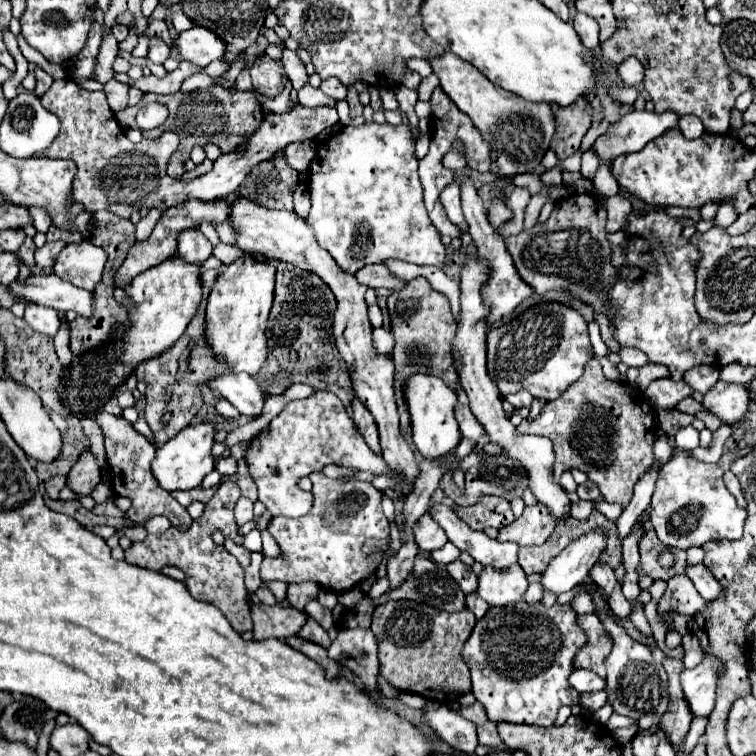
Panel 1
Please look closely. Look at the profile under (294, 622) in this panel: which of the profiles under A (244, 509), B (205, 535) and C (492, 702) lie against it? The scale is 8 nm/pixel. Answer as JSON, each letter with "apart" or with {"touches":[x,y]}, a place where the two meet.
{"A":"apart","B":{"touches":[251,618]},"C":"apart"}

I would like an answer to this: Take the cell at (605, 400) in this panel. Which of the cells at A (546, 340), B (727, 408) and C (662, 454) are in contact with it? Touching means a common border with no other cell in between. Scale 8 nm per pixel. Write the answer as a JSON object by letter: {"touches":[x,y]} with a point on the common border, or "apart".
{"A":{"touches":[572,383]},"B":"apart","C":{"touches":[652,447]}}

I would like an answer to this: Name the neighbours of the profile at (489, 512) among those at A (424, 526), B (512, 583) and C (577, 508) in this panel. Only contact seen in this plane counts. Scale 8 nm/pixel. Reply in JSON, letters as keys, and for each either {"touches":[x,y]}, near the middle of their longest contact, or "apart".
{"A":"apart","B":"apart","C":"apart"}

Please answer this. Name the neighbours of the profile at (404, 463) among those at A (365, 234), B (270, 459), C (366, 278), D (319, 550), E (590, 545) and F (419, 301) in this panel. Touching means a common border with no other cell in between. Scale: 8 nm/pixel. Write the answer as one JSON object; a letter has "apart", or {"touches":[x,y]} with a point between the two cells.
{"A":{"touches":[326,249]},"B":{"touches":[385,461]},"C":{"touches":[360,281]},"D":{"touches":[376,487]},"E":"apart","F":{"touches":[393,370]}}

